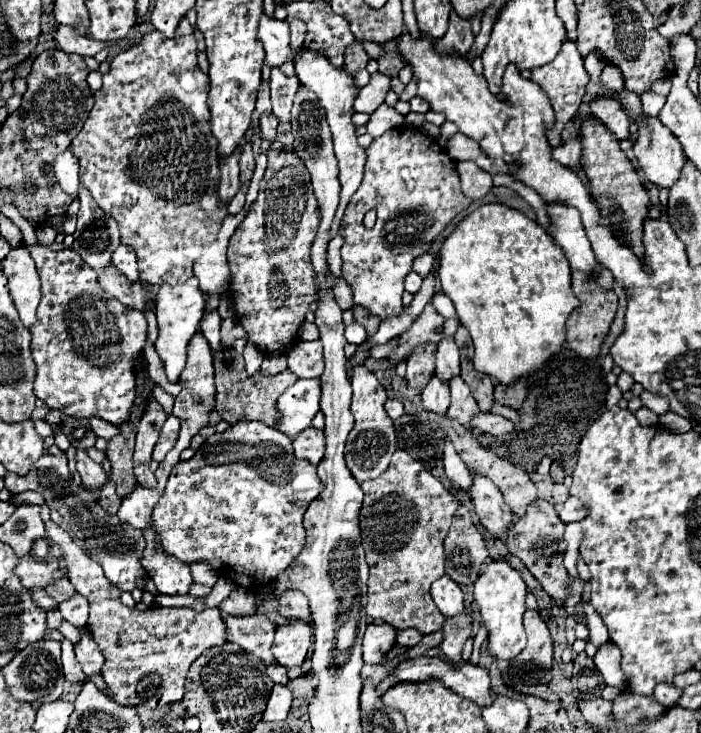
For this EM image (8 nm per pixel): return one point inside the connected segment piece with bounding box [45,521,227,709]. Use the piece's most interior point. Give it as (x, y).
(147, 654)

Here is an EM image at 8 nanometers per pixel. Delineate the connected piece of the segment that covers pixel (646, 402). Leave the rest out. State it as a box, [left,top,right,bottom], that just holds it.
[641,391,669,415]

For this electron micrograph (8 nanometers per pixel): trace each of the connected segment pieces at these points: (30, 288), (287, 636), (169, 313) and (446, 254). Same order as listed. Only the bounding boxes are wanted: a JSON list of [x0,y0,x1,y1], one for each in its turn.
[[3,249,41,327],[271,619,311,667],[155,277,205,381],[439,203,579,385]]

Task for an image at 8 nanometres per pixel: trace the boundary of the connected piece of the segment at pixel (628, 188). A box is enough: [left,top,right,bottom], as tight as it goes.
[581,119,649,259]

